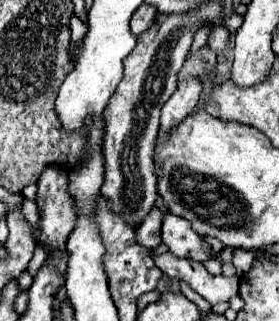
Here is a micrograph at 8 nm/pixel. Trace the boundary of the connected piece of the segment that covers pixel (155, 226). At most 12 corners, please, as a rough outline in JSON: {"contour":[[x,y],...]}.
{"contour":[[149,211],[135,231],[141,247],[161,245],[161,211]]}

